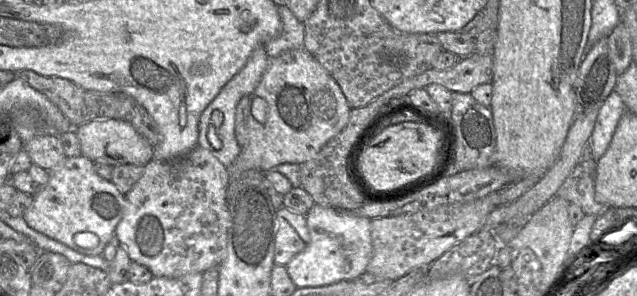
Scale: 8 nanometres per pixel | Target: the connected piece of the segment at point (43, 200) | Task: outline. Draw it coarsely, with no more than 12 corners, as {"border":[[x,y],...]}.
{"border":[[83,155],[48,171],[23,219],[100,255],[125,195]]}

